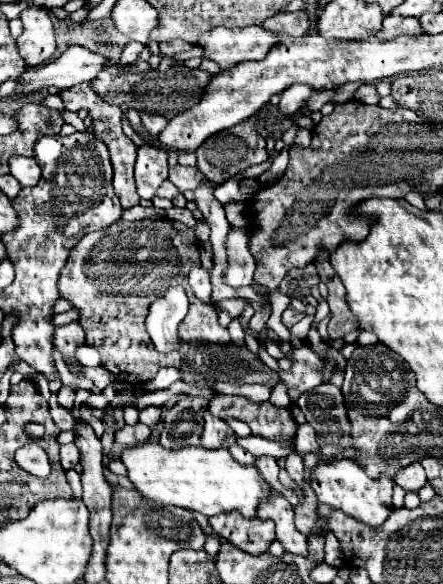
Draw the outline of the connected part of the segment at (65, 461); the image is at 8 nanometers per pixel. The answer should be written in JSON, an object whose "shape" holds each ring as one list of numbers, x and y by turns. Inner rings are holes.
{"shape":[[65,444,65,446,61,446,61,466,63,466,65,470,69,470,69,468,75,468,77,462,79,462,77,446,75,446,75,444]]}

